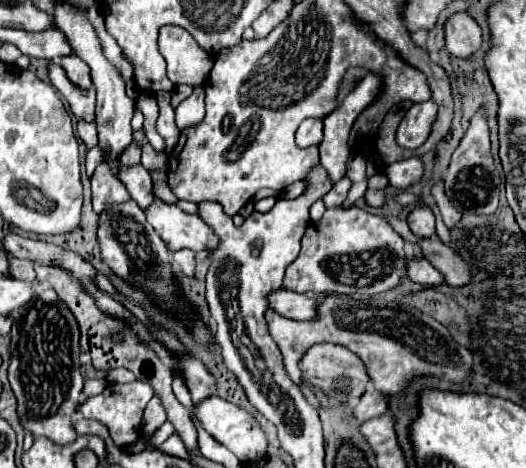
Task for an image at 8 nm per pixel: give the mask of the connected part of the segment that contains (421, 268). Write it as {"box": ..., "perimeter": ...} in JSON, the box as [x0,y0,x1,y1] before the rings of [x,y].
{"box":[408,260,444,288],"perimeter":[[[410,260],[408,278],[412,282],[418,282],[418,284],[424,284],[424,286],[430,286],[430,288],[444,284],[444,276],[426,260]]]}

